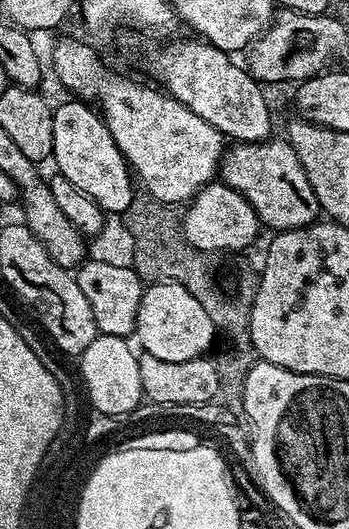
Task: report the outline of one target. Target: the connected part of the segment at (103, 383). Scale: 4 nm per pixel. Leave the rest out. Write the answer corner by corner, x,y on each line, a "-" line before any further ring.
97,334
95,341
79,356
80,375
84,378
88,399
93,403
91,406
102,414
128,417
142,403
144,390
138,373
140,361
131,346
133,344
128,339

